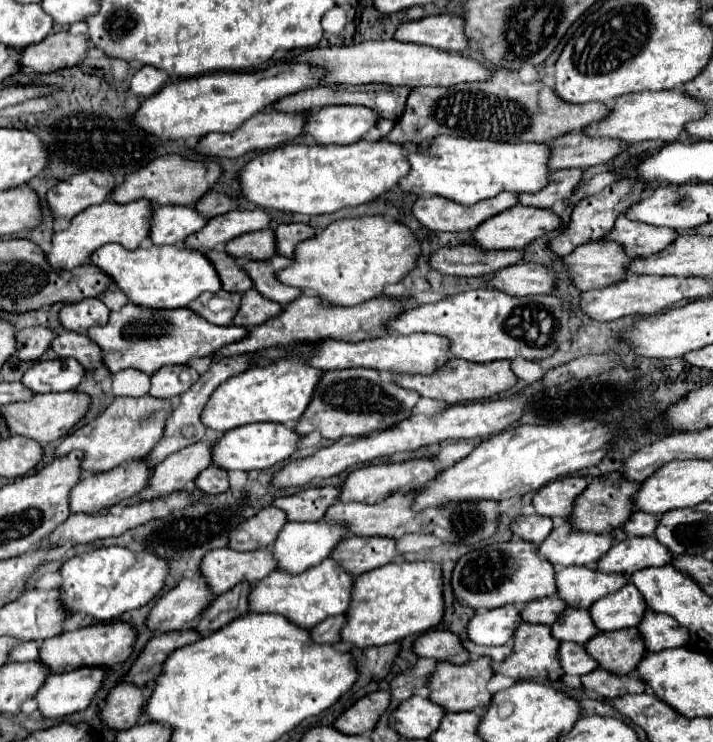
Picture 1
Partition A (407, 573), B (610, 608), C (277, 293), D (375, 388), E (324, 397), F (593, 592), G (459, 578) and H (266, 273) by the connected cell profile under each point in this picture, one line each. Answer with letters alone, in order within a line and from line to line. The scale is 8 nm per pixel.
A
B
C H
D E
F
G

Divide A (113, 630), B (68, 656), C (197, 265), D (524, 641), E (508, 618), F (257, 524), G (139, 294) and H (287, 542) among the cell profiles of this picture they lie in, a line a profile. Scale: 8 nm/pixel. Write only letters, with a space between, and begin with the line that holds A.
A B
C G
D
E
F
H

